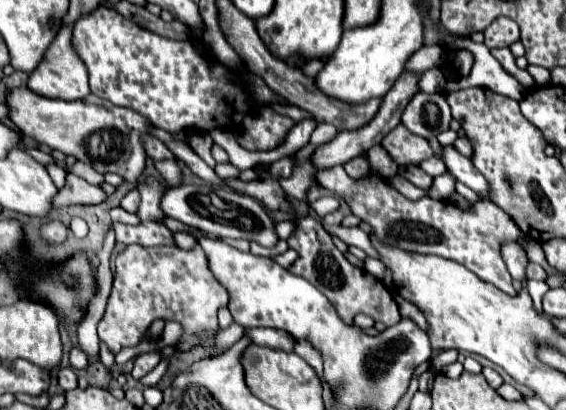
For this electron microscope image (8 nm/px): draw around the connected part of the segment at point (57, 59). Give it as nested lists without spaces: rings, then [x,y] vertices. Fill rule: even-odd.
[[[66,24],[58,32],[56,40],[46,52],[44,62],[38,66],[38,70],[30,74],[28,88],[32,88],[36,94],[46,96],[46,98],[60,98],[60,100],[80,100],[90,94],[86,64],[80,60],[80,56],[74,52],[74,46],[72,46],[72,28],[74,28],[72,24]]]

